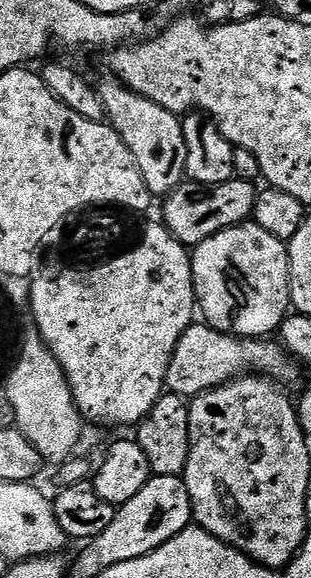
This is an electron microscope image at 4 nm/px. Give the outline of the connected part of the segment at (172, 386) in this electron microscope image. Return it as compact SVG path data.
M194 322L182 334L174 354L170 358L170 366L166 374L166 388L173 396L191 398L228 384L238 376L259 374L277 382L283 381L288 372L290 357L283 347L272 338L245 338L230 336L227 332L219 332L209 328L207 323Z

